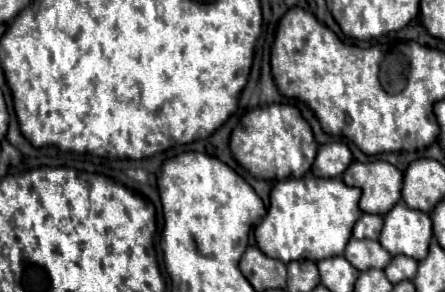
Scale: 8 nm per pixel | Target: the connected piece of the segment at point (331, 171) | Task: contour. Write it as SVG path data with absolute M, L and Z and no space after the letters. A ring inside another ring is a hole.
M330 142L330 144L322 144L318 148L312 172L316 176L324 176L324 178L336 178L344 172L344 168L352 162L352 154L348 150L346 144L342 142Z

